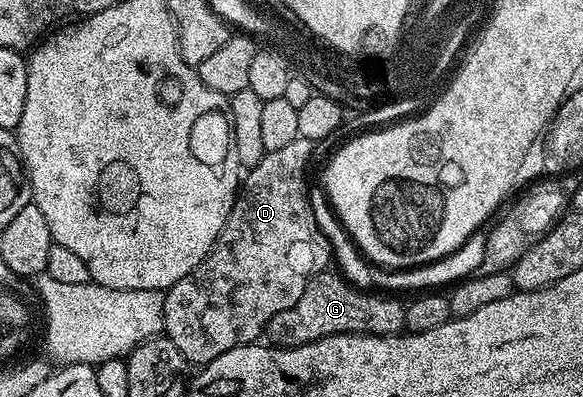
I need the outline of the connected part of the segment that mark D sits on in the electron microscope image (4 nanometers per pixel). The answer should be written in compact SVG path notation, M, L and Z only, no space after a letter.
M299 137L296 140L292 140L292 144L288 144L284 148L266 151L265 156L260 160L260 164L249 167L247 174L250 175L247 178L245 175L244 181L241 183L235 197L232 212L220 232L220 236L214 242L213 248L208 252L208 256L194 271L188 276L184 276L184 280L172 284L169 290L165 291L162 300L164 304L164 312L162 313L164 334L165 337L172 340L172 344L176 344L176 348L180 348L180 356L184 356L187 363L198 362L197 364L205 364L216 360L216 356L224 356L224 352L232 352L232 348L257 343L263 337L266 325L272 320L272 316L284 312L284 308L292 308L292 304L296 304L296 300L300 300L300 296L304 296L304 288L310 280L317 278L319 274L323 273L331 265L330 245L328 240L324 240L324 236L316 228L316 216L312 216L308 181L306 182L306 165L310 162L310 153L313 150L316 150L315 143Z

